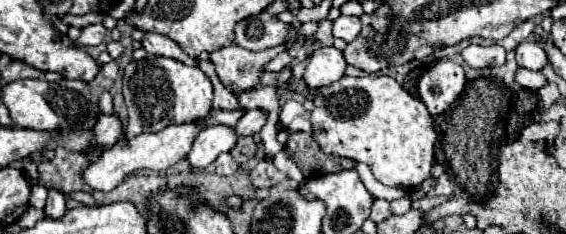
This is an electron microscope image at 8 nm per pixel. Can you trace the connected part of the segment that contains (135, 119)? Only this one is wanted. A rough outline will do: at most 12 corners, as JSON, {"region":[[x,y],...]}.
{"region":[[150,56],[124,68],[130,140],[204,118],[212,82]]}

